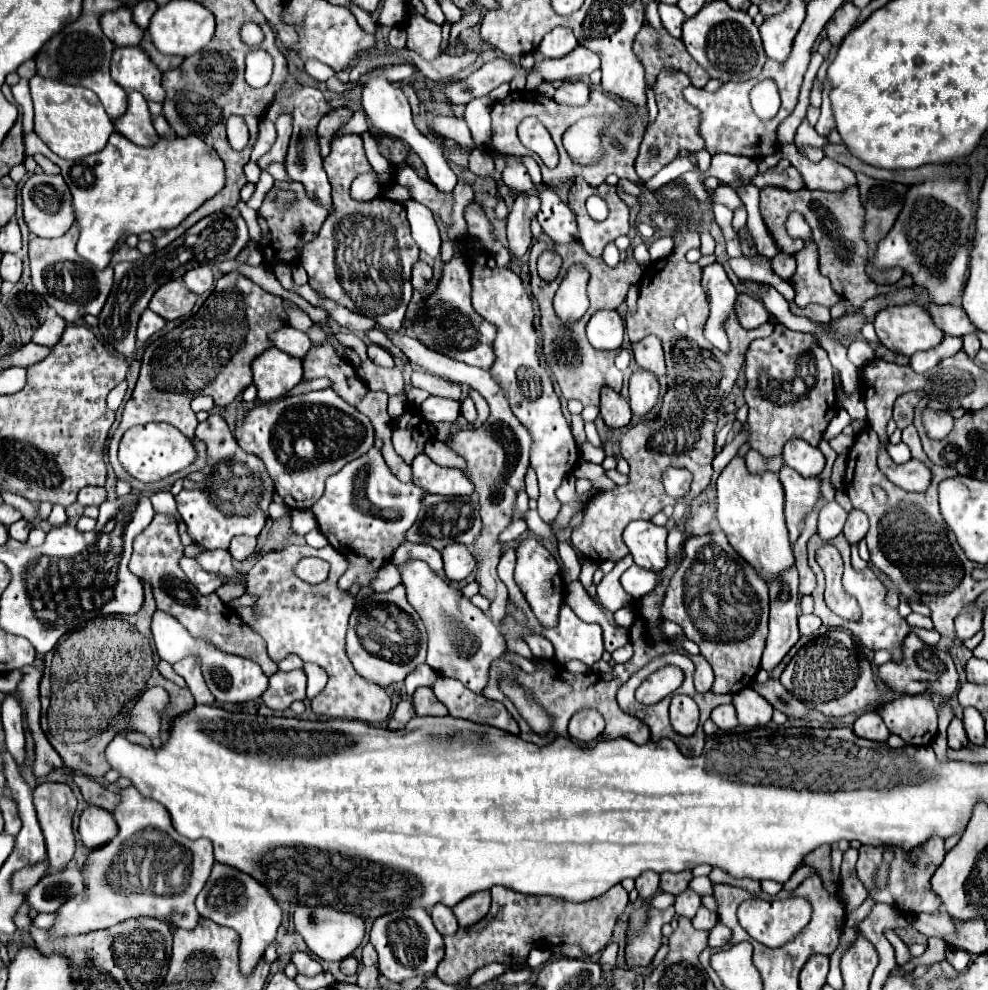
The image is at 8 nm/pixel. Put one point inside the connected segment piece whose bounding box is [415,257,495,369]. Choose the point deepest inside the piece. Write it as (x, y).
(451, 325)

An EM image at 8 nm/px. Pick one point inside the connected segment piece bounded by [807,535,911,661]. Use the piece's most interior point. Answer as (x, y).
(881, 627)

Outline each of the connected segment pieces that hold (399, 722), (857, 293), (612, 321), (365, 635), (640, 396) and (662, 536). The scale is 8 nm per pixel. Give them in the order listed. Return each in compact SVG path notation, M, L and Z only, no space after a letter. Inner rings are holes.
M401 701L401 703L397 705L397 709L395 709L395 713L389 717L387 727L389 727L389 729L401 729L401 727L405 727L413 717L415 717L413 703L411 703L411 701Z
M857 185L847 187L845 191L839 191L839 193L809 191L805 187L801 191L785 191L781 187L763 187L761 189L761 215L763 215L767 229L771 231L777 247L783 253L795 255L797 251L801 251L801 247L805 247L805 243L803 243L803 239L789 237L789 233L785 229L785 221L791 215L791 211L801 213L805 217L805 221L809 223L811 239L815 241L815 245L819 249L819 269L825 277L829 277L835 293L839 293L843 299L849 299L855 307L861 307L861 305L865 305L865 301L869 301L877 295L895 291L895 287L883 287L883 285L873 283L865 273L867 243L861 237L863 207L859 203Z
M597 311L587 323L587 339L595 349L611 351L623 343L623 319L617 311Z
M403 585L387 593L357 597L347 629L347 655L361 677L381 687L403 681L417 665L425 663L425 651L427 633L417 611L407 603Z
M635 369L629 379L629 405L635 415L645 415L653 409L659 397L657 377L649 371Z
M631 521L623 531L623 541L629 547L635 563L649 571L661 571L667 565L665 555L667 529L651 521Z

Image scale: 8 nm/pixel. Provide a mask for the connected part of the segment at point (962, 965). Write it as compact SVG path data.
M947 947L947 961L961 973L969 965L969 953L959 951L959 949L953 949L953 947Z

